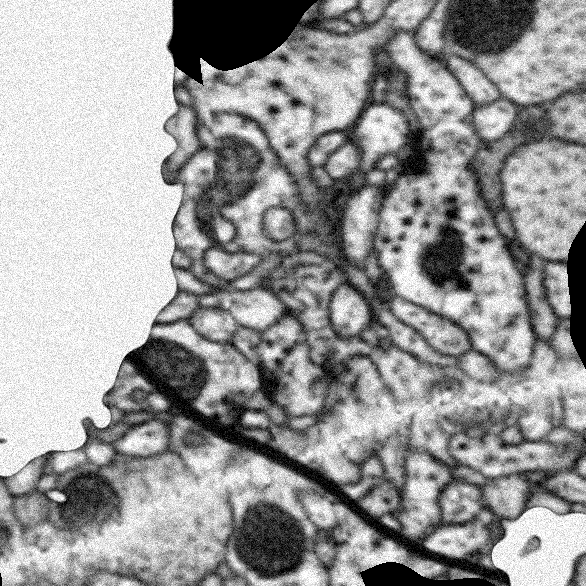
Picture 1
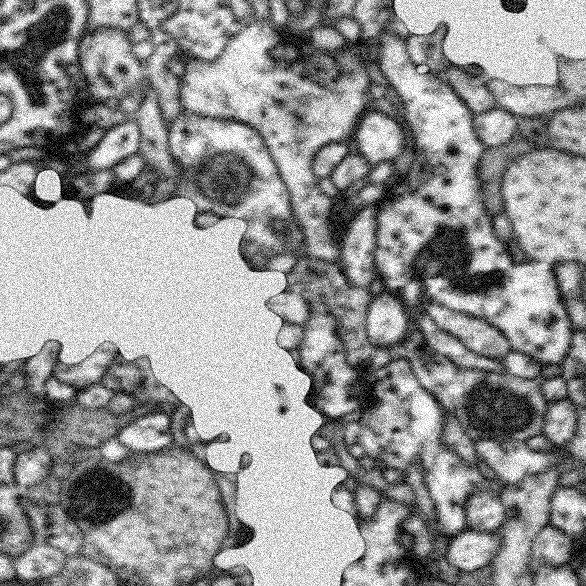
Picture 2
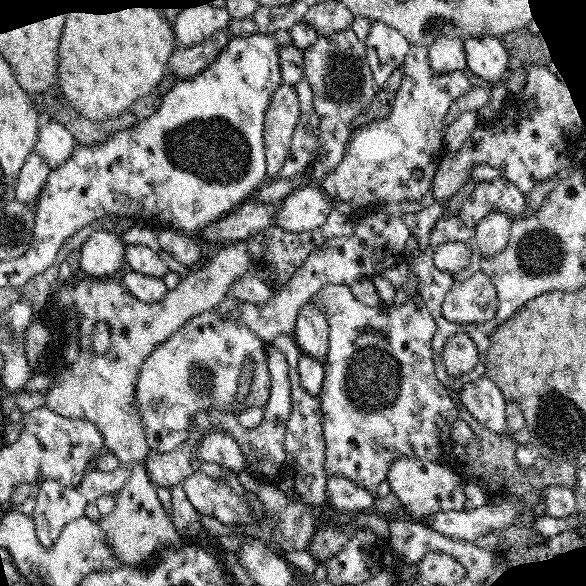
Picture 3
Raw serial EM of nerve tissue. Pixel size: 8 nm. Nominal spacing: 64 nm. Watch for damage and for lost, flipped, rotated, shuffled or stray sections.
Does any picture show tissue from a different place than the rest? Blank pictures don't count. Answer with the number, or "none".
none

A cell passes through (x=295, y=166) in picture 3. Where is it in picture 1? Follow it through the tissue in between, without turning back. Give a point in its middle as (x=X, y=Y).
(x=220, y=162)

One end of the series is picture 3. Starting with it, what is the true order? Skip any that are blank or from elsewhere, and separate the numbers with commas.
3, 2, 1

